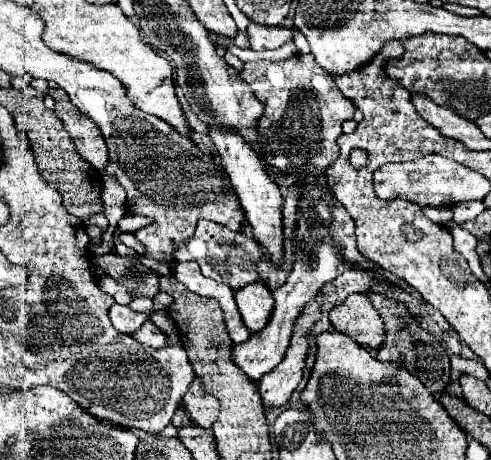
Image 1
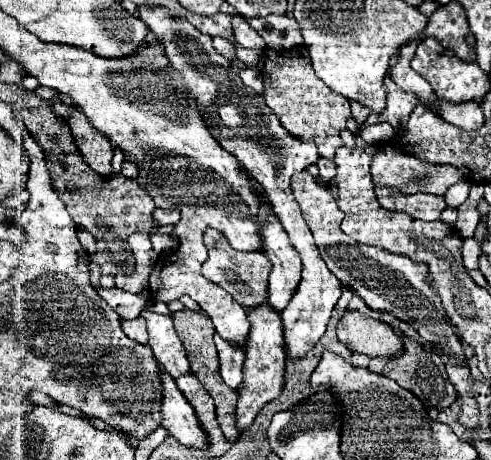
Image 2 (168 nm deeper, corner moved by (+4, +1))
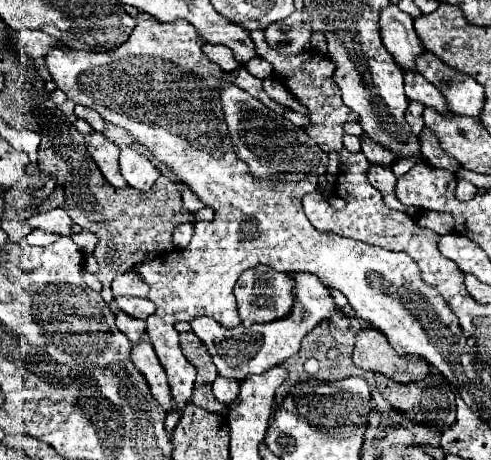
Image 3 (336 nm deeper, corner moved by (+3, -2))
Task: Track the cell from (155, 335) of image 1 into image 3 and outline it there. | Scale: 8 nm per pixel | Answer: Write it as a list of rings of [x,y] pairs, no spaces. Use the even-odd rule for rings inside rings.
[[[118,311],[118,313],[116,313],[116,327],[118,327],[132,343],[138,343],[138,341],[146,339],[146,321],[132,319],[132,317],[124,315],[124,311]]]

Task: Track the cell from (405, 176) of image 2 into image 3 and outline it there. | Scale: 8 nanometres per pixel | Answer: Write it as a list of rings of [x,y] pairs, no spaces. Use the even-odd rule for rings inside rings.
[[[362,135],[362,153],[366,155],[366,159],[374,165],[382,165],[382,167],[392,167],[396,163],[396,155],[394,151],[382,147],[380,143],[374,143],[368,135]]]

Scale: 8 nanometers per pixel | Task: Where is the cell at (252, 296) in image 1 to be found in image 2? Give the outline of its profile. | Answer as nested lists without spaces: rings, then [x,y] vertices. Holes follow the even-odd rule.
[[[261,304],[249,310],[249,322],[251,322],[251,332],[249,332],[247,346],[245,346],[247,356],[245,356],[245,366],[243,366],[245,378],[243,378],[243,386],[237,388],[239,400],[237,400],[237,410],[235,410],[239,432],[245,432],[253,424],[261,408],[269,404],[271,400],[275,400],[283,392],[283,386],[285,386],[285,358],[287,356],[285,356],[283,324],[279,320],[279,314],[269,304]]]

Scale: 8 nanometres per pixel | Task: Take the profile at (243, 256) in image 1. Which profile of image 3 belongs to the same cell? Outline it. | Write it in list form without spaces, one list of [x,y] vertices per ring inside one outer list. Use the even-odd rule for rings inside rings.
[[[258,265],[244,271],[242,277],[238,277],[234,295],[244,327],[250,327],[252,323],[268,323],[272,319],[284,317],[288,313],[288,307],[292,307],[292,277],[268,265]]]

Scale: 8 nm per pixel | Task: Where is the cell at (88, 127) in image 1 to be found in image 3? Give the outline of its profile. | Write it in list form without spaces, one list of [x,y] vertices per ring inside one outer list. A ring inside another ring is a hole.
[[[96,131],[86,135],[86,147],[88,147],[88,153],[92,155],[94,163],[98,165],[98,169],[106,177],[106,181],[114,187],[124,187],[126,183],[124,183],[124,177],[120,175],[120,169],[118,169],[120,149],[108,137],[104,137],[102,133],[96,133]]]

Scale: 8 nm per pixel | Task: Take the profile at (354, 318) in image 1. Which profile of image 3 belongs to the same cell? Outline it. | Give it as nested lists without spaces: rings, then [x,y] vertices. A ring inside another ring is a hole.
[[[372,327],[360,329],[356,333],[352,361],[366,371],[384,373],[386,377],[398,383],[410,383],[416,379],[424,379],[430,373],[426,361],[418,359],[416,355],[396,353],[396,349],[388,343],[386,335]]]

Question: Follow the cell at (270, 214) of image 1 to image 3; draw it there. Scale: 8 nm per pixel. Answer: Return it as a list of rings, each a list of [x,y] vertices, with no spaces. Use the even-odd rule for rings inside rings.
[[[298,271],[298,273],[292,273],[292,279],[294,279],[294,289],[292,289],[294,305],[292,305],[290,313],[282,319],[262,323],[262,325],[254,323],[252,327],[244,327],[244,329],[238,329],[238,327],[224,329],[212,317],[196,317],[190,321],[192,331],[208,347],[212,361],[216,363],[216,369],[220,375],[230,375],[232,379],[242,381],[248,375],[268,371],[270,367],[274,367],[274,365],[282,363],[284,359],[292,357],[294,353],[298,353],[302,337],[324,319],[332,321],[342,331],[348,329],[348,319],[342,315],[340,309],[332,307],[332,297],[328,295],[326,287],[322,285],[322,281],[316,275]]]

